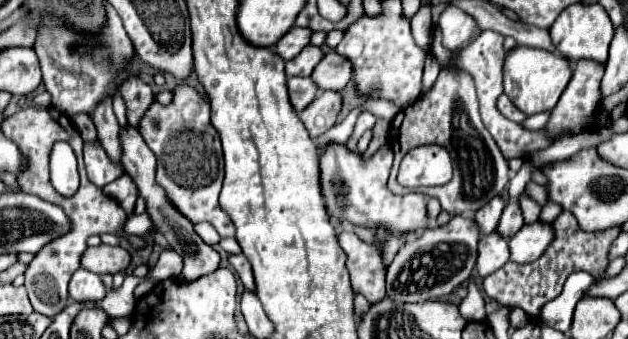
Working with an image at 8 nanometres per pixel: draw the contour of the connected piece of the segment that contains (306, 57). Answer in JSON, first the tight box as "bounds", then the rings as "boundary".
{"bounds":[286,44,322,76],"boundary":[[[308,44],[296,58],[286,62],[286,76],[310,76],[322,56],[320,48]]]}

